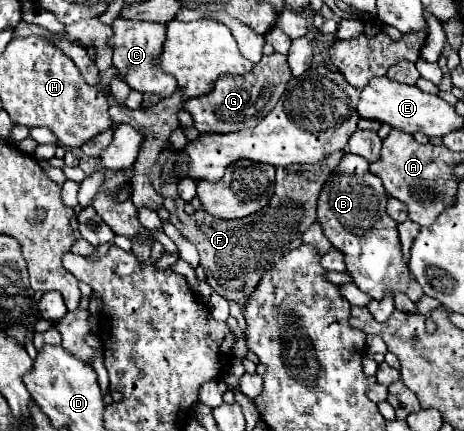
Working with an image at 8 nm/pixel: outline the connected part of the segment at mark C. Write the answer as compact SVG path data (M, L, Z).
M116 18L112 22L112 36L110 36L110 48L112 48L112 64L120 70L124 76L124 82L142 94L158 94L160 98L168 98L178 88L176 78L172 74L166 74L160 68L160 56L162 46L166 40L166 24L160 22L140 22L140 20L128 20L128 18Z

